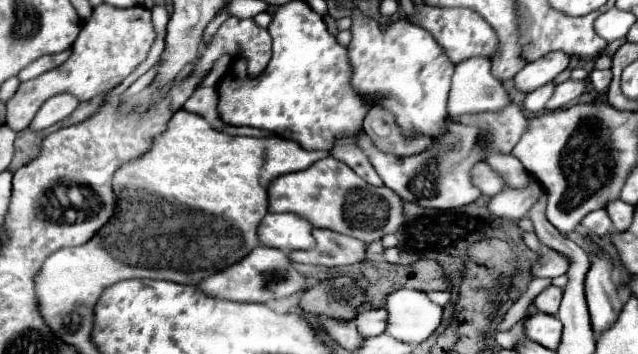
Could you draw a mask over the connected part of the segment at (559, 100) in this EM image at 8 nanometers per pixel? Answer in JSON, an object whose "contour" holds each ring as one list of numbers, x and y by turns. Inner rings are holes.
{"contour":[[564,81,562,85,556,87,554,95,550,97,550,101,546,103,546,111,556,111,556,109,562,109,566,103,570,103,572,99,580,97,584,93,584,81]]}

